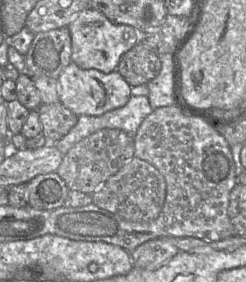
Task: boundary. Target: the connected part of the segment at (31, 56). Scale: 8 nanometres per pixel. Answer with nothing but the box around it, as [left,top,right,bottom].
[22,27,72,79]

